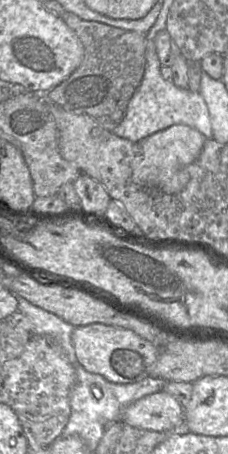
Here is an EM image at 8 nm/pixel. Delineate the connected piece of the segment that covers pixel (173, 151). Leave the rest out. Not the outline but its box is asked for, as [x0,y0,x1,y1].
[131,125,206,193]

